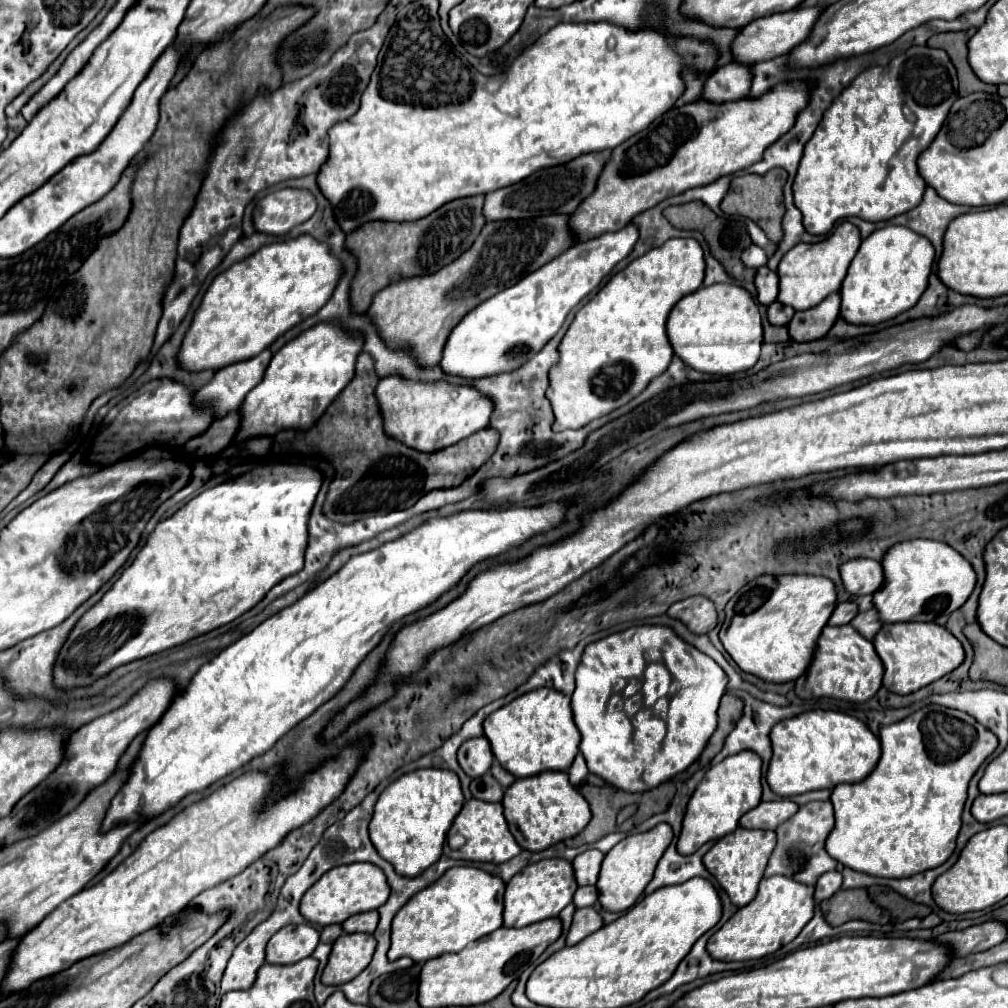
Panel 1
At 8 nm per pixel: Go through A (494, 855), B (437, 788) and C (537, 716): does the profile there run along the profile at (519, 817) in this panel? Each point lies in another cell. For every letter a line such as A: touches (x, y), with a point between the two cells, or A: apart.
A: touches (508, 827)
B: apart
C: touches (540, 772)

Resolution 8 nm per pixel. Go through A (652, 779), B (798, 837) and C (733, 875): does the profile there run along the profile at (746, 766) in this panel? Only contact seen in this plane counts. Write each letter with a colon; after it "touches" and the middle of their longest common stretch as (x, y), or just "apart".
A: apart
B: apart
C: touches (726, 834)

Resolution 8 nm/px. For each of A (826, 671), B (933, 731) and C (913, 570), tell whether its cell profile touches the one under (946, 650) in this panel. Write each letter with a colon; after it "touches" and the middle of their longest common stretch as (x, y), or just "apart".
A: touches (882, 663)
B: apart
C: touches (908, 621)

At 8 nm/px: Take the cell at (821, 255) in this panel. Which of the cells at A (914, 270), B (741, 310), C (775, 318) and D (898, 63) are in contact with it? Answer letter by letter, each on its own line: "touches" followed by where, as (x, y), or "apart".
A: touches (849, 265)
B: apart
C: touches (786, 305)
D: touches (835, 225)

